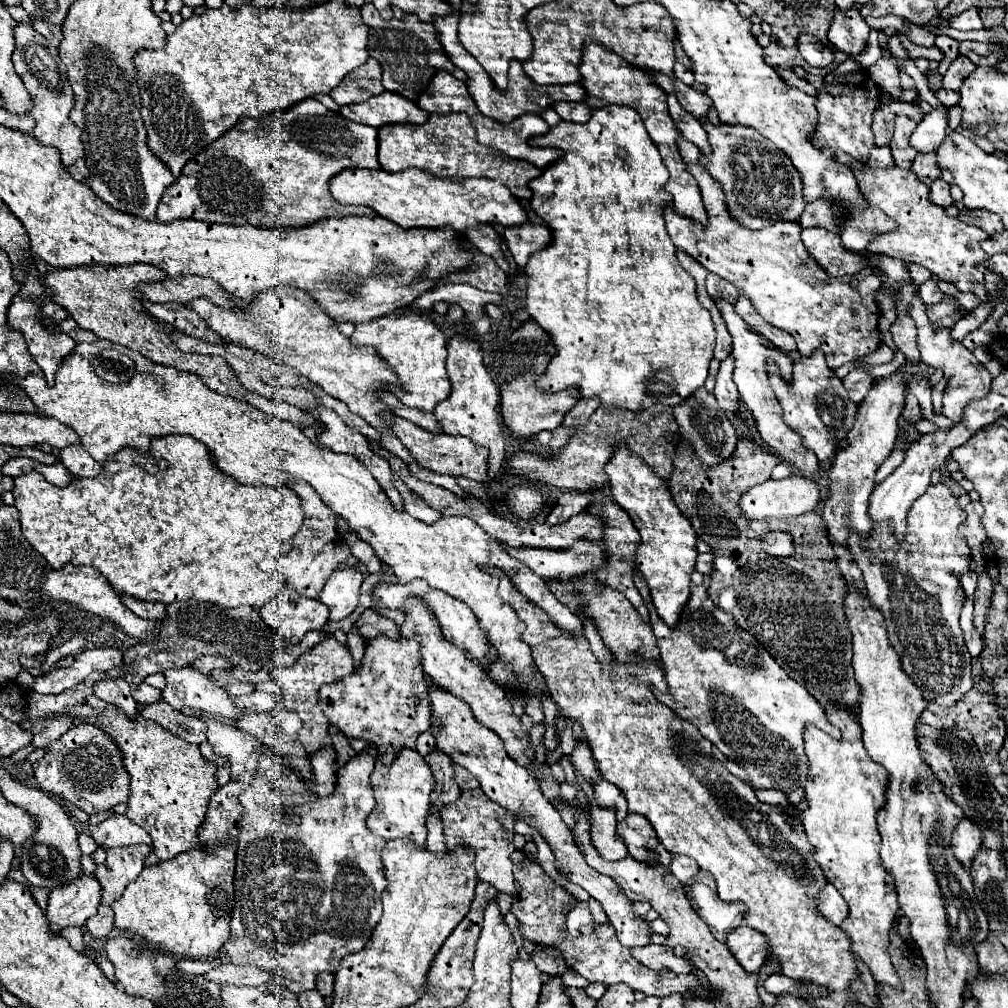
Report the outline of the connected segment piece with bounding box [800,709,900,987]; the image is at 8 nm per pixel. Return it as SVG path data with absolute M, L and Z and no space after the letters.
M826 709L826 715L830 717L830 723L834 723L842 731L842 741L832 741L830 735L826 735L814 725L806 727L804 753L808 757L810 773L814 777L804 787L808 809L802 811L800 815L802 825L806 829L808 843L814 847L814 859L824 871L824 877L840 891L840 895L848 903L848 917L842 923L842 931L846 931L858 957L870 967L874 979L884 981L892 987L898 987L900 981L888 955L888 943L890 943L888 933L892 929L892 923L900 907L894 895L894 879L886 875L886 869L882 867L882 861L880 861L880 835L876 829L878 805L886 803L886 771L878 763L874 763L870 755L866 755L866 749L862 747L862 727L858 727L856 711Z

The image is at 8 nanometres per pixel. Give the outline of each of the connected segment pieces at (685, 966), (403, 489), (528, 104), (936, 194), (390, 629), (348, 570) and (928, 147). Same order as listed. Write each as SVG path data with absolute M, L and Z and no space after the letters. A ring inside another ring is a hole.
M664 945L634 947L632 955L634 955L634 959L638 959L638 963L642 963L648 969L654 969L654 971L670 969L674 973L684 973L684 971L694 971L696 969L684 957L676 957L674 951L670 947L664 947Z
M396 477L396 489L400 491L400 495L402 495L402 499L404 499L404 509L412 515L412 517L416 517L416 519L420 519L420 521L424 521L424 523L434 523L434 521L438 521L440 517L442 517L442 513L438 513L438 511L434 511L432 507L428 507L426 505L426 501L422 501L414 491L410 491L398 477Z
M434 25L434 27L436 27L436 33L438 33L438 39L442 43L442 49L446 51L446 55L450 55L450 61L468 75L466 85L468 85L468 91L470 91L472 99L476 101L478 109L486 117L490 117L490 119L496 119L500 123L510 123L512 119L516 119L522 113L538 113L540 115L544 111L544 107L548 105L548 97L552 97L552 101L580 101L580 99L584 99L584 87L578 85L578 83L566 85L566 87L548 87L548 89L540 87L540 85L534 85L528 79L528 75L524 75L524 69L522 69L520 61L512 61L510 63L508 87L506 87L506 91L498 91L494 87L494 81L486 75L486 71L482 71L480 63L470 53L464 51L462 43L458 41L458 29L456 29L456 25ZM568 87L574 87L574 95L572 95L572 89L568 89ZM544 91L548 91L548 93L544 93Z
M936 179L930 185L930 201L940 205L940 207L948 207L952 205L952 197L950 197L950 185L944 179Z
M366 609L366 611L360 615L356 627L360 629L360 635L362 635L366 641L368 641L368 639L374 639L374 637L378 637L378 635L384 635L384 633L386 633L390 639L398 639L398 635L400 635L400 629L396 627L394 621L390 621L390 619L386 619L386 617L380 617L380 615L374 613L372 609Z
M338 567L338 571L330 575L318 601L330 609L332 621L340 621L356 609L362 581L364 573L358 567Z
M934 109L924 115L922 123L916 127L916 131L910 137L910 145L920 153L934 153L936 147L946 137L948 127L948 115L942 109Z

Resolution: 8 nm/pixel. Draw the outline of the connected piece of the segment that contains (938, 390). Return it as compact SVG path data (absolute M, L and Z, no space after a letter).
M942 378L938 383L934 385L931 392L934 413L936 413L937 415L942 414L941 407L942 407L943 387L946 386L946 384L947 380L945 378Z

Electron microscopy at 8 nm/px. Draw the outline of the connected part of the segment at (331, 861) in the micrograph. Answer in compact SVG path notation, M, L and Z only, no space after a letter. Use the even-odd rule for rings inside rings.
M204 719L208 725L206 737L216 755L224 757L230 765L232 779L238 779L242 771L256 769L252 783L242 791L240 803L244 807L242 829L238 835L236 853L236 901L230 921L230 939L224 943L224 953L234 965L252 965L266 969L280 969L280 985L292 993L304 993L316 987L318 973L336 973L340 959L346 953L360 951L370 939L378 919L382 915L380 895L386 889L380 853L386 845L384 839L370 833L366 817L374 809L374 791L370 787L370 773L374 771L374 749L356 753L342 769L336 771L336 791L328 797L314 801L294 799L288 787L306 787L290 767L280 763L272 747L262 745L256 737L236 727L222 725L218 721ZM256 747L264 747L264 753L254 753Z

